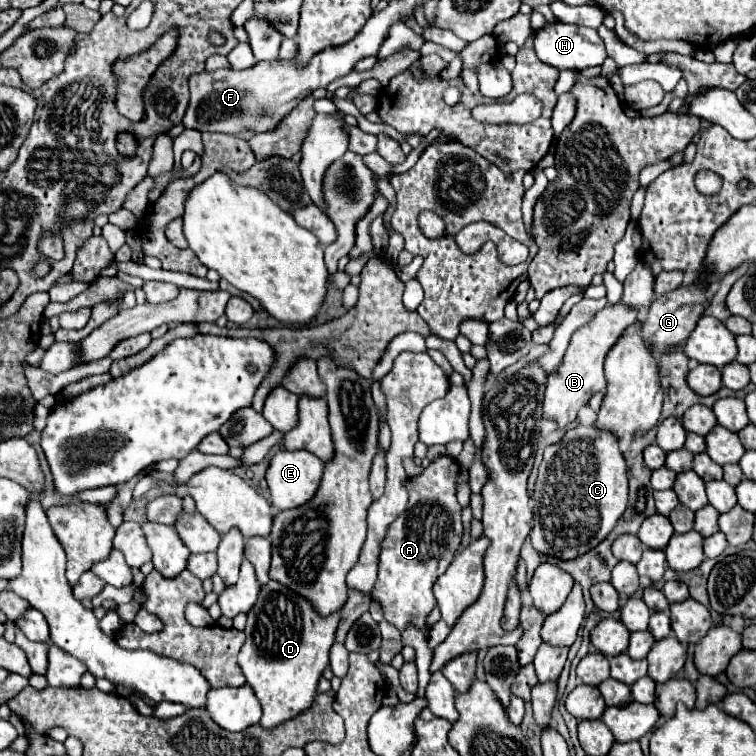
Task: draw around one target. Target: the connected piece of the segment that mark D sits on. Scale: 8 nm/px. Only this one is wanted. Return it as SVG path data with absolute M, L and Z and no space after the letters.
M268 581L260 587L258 601L248 611L248 623L244 629L246 643L240 649L238 665L262 705L262 727L276 727L308 709L316 695L318 679L328 667L328 651L334 643L338 621L340 609L330 615L320 615L306 597L290 591L278 581Z

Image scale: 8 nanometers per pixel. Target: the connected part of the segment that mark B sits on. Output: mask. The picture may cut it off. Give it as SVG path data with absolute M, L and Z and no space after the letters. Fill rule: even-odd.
M622 303L606 305L602 311L596 313L596 317L586 323L582 329L574 331L570 345L566 349L566 355L562 359L562 365L548 375L546 395L544 395L544 419L554 421L558 427L572 427L576 423L578 409L590 401L590 397L598 391L606 389L604 379L604 357L608 349L614 345L614 341L622 335L622 331L634 323L638 317L636 309L630 309Z

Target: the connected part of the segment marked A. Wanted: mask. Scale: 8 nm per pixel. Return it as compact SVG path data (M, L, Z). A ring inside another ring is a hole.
M442 455L432 461L418 477L408 479L408 507L402 517L398 517L386 529L386 535L380 543L378 559L378 581L372 589L372 597L384 609L386 621L396 625L400 631L412 621L416 627L424 629L426 615L436 605L432 595L434 581L446 571L452 563L454 553L458 551L462 537L460 505L456 501L460 465L450 455ZM452 465L456 475L452 473Z

